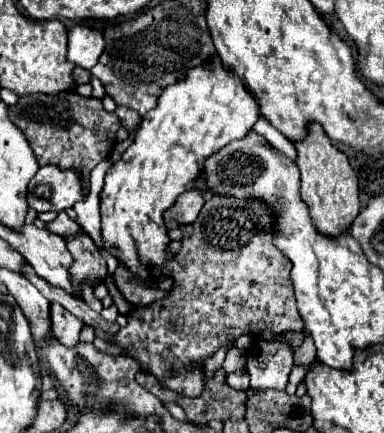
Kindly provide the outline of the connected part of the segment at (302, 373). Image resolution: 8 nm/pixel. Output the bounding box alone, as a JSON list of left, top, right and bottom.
[286,363,314,395]

